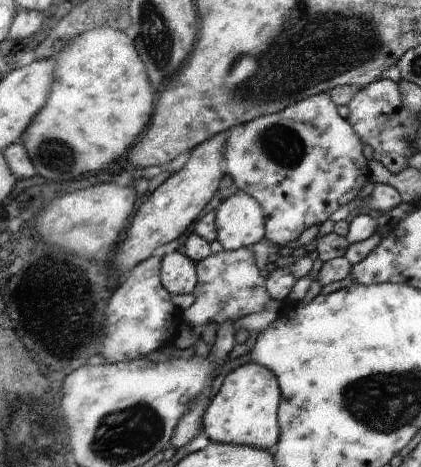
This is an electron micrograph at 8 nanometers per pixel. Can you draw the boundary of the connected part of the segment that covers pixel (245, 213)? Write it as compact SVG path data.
M236 193L218 207L218 241L224 253L234 253L240 249L252 249L258 241L266 239L266 211L258 199L246 193Z

